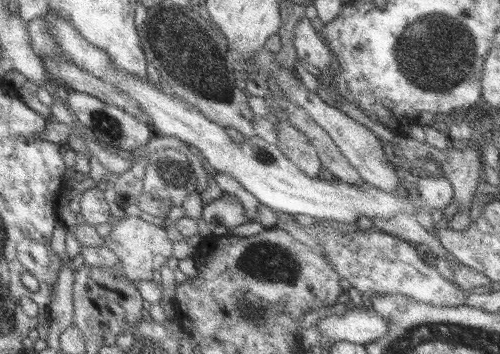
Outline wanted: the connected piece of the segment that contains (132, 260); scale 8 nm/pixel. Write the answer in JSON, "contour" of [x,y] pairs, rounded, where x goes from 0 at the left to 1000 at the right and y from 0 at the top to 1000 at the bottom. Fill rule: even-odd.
{"contour":[[[254,610],[232,627],[218,619],[220,655],[206,672],[206,695],[214,698],[238,737],[242,780],[264,799],[300,791],[304,771],[324,754],[342,723],[342,686],[332,650],[302,633],[292,613]]]}

